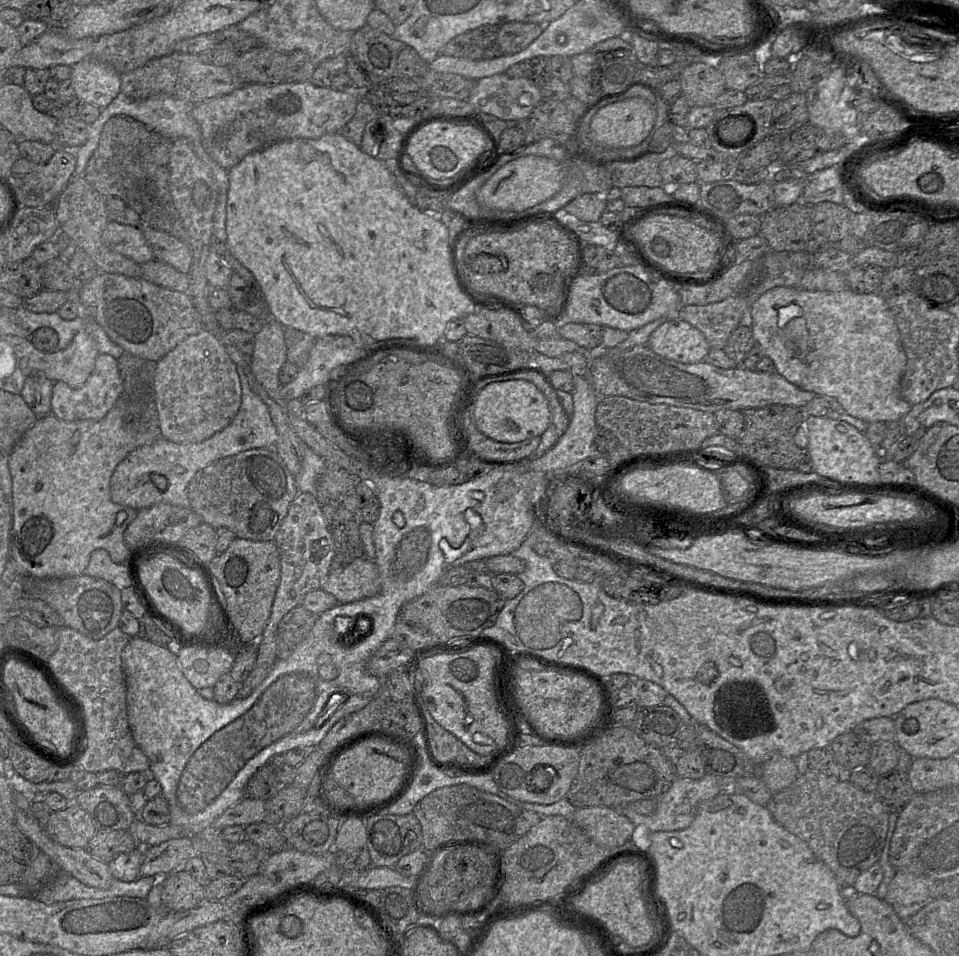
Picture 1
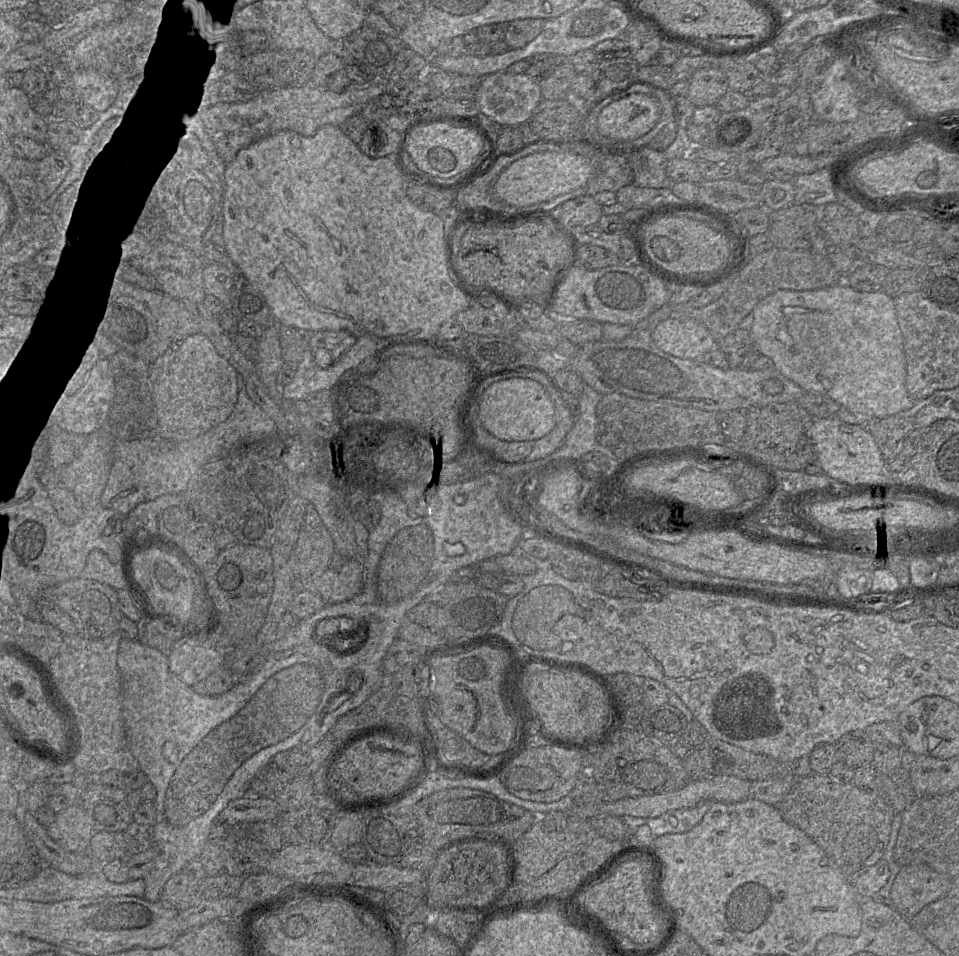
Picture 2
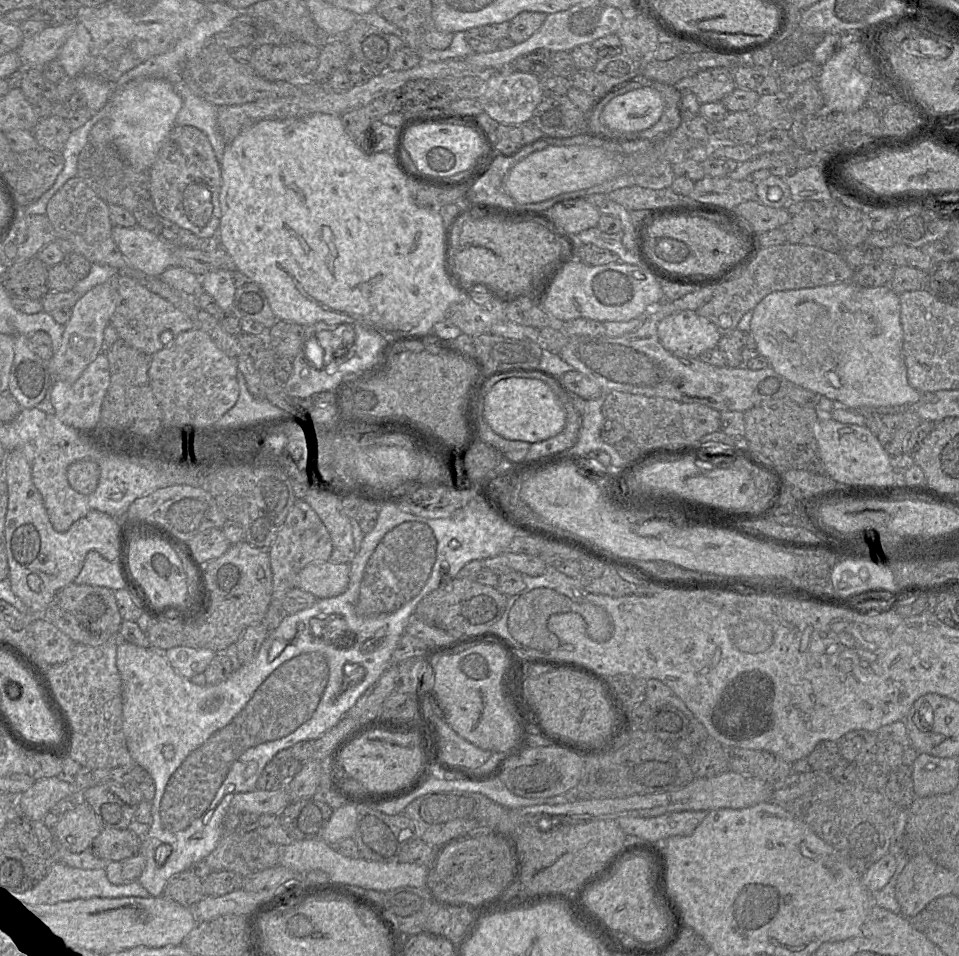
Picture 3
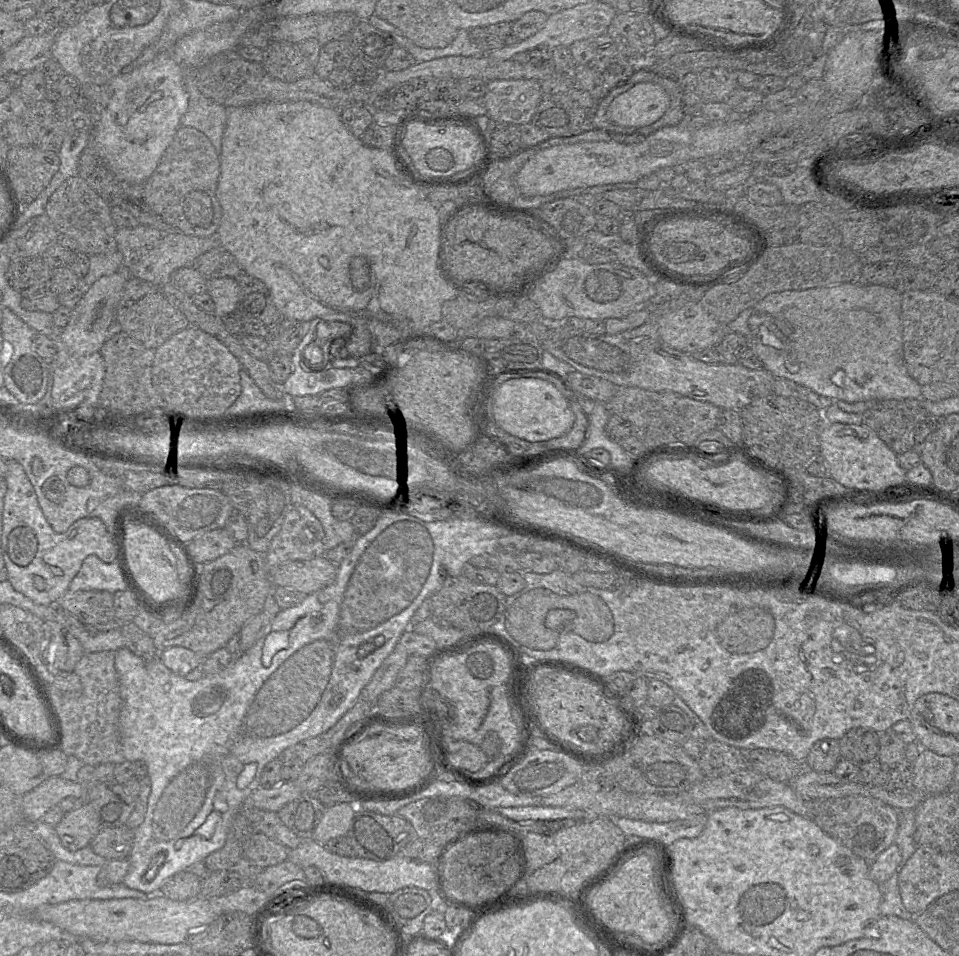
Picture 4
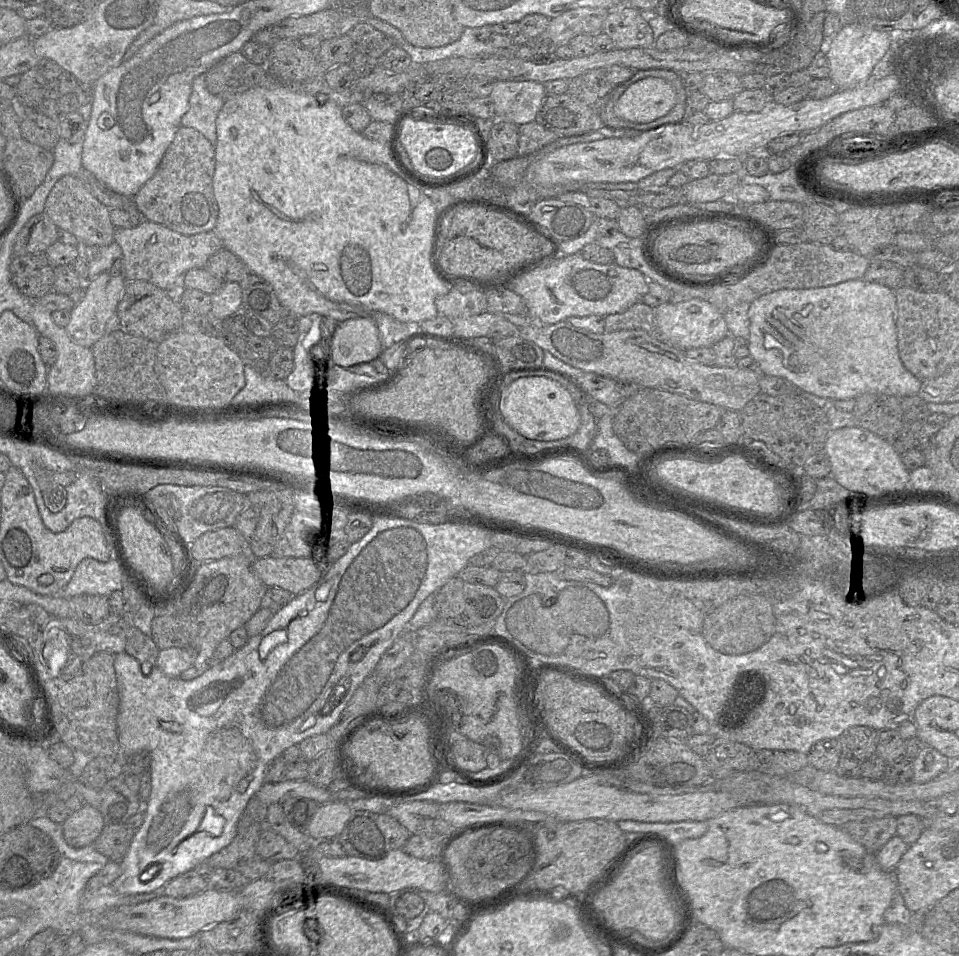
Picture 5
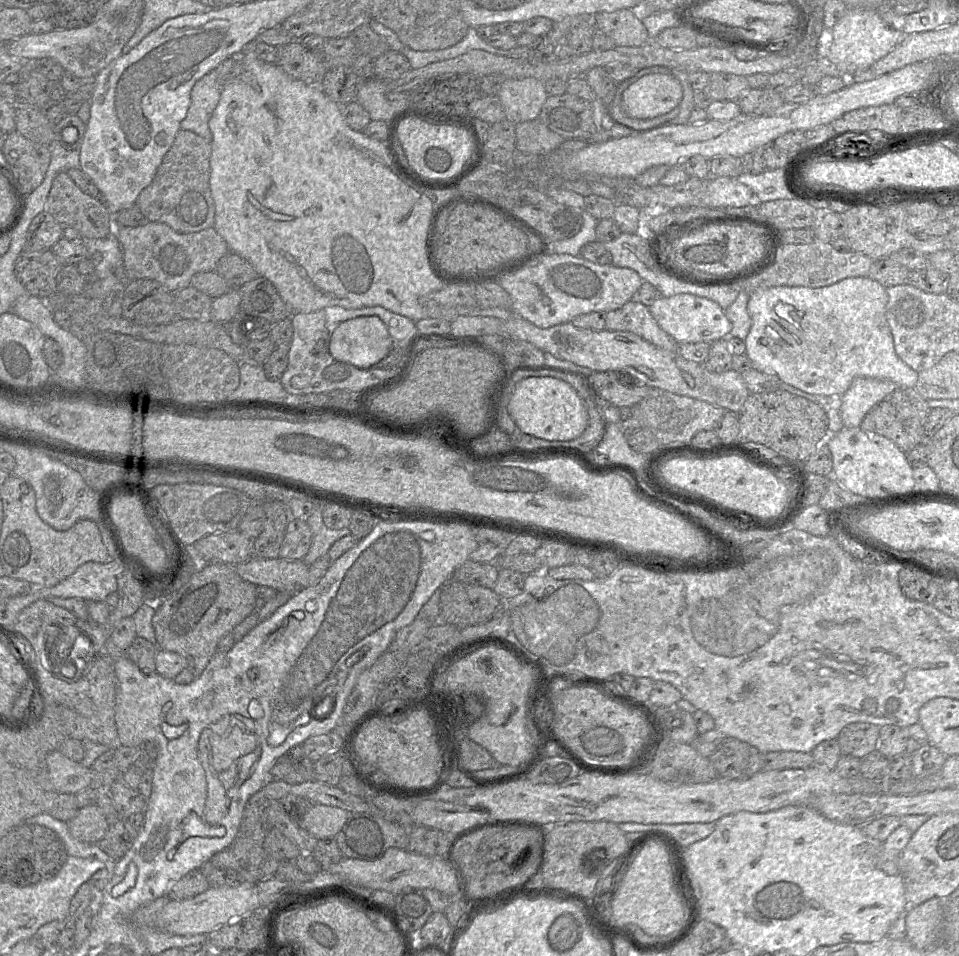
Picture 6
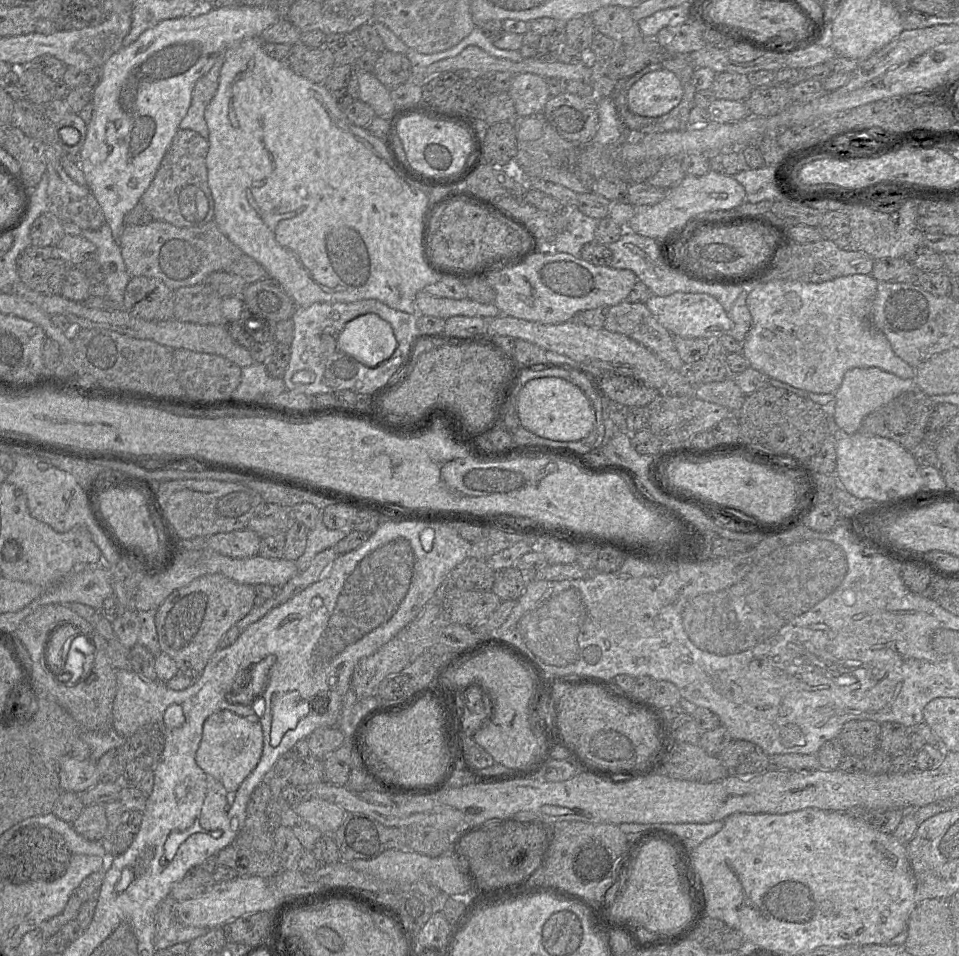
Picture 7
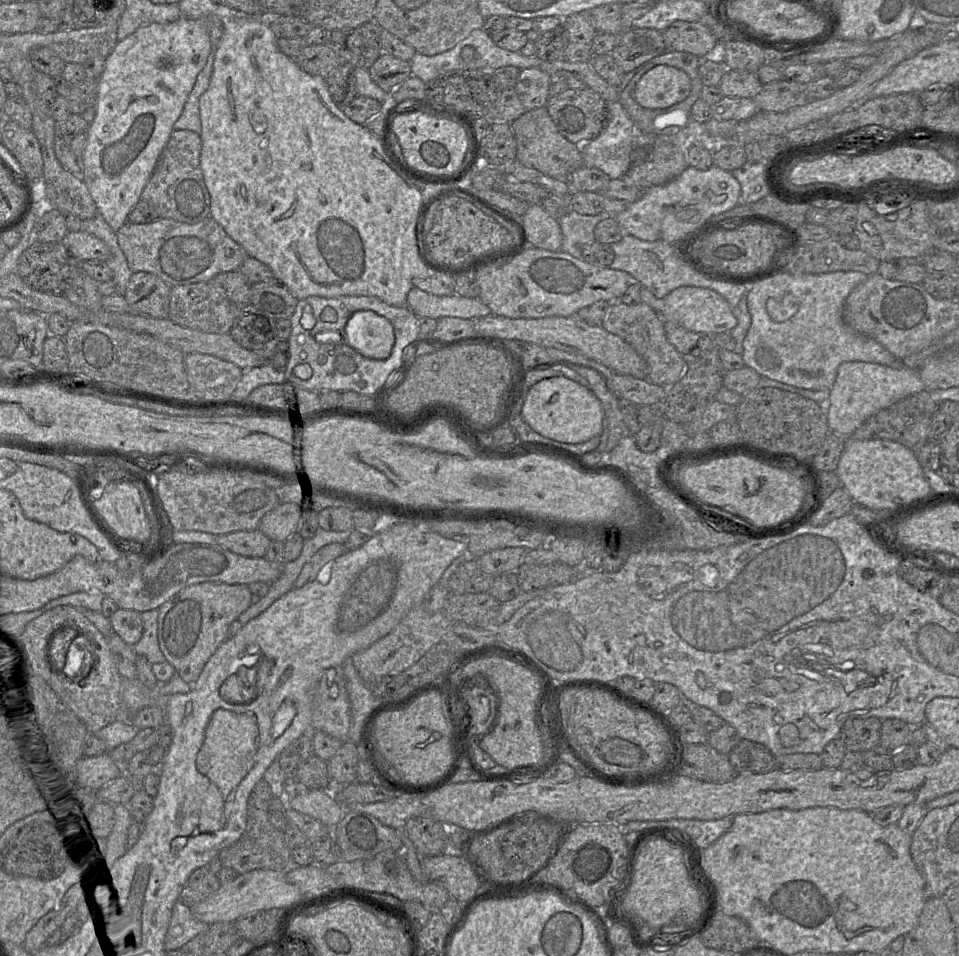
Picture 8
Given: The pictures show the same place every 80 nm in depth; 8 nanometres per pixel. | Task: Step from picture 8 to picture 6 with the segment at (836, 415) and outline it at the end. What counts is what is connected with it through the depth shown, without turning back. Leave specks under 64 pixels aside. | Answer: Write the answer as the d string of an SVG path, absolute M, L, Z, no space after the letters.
M856 377L840 397L840 415L844 428L860 427L867 412L898 386L890 380Z

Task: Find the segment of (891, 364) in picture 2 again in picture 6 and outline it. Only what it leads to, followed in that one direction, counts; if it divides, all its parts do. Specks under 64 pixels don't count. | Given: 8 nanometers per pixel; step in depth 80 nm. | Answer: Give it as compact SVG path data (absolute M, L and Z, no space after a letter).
M869 276L848 277L834 284L810 288L802 286L775 286L751 291L747 304L747 310L752 320L750 331L745 338L745 355L750 359L752 368L762 373L775 374L782 382L787 383L806 393L814 395L825 395L827 397L841 397L849 388L851 382L856 377L874 377L887 379L895 383L898 387L915 387L918 380L918 372L908 366L896 353L893 336L886 319L886 305L888 295L886 287Z

